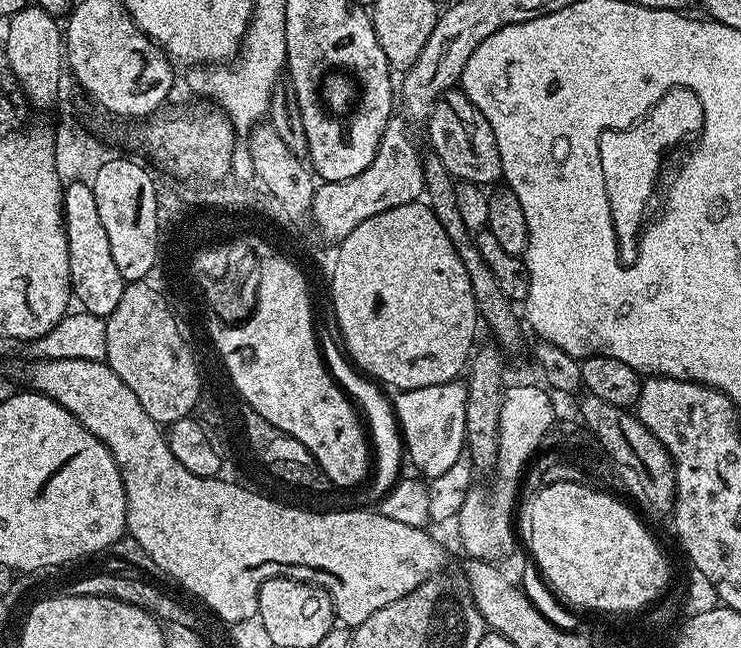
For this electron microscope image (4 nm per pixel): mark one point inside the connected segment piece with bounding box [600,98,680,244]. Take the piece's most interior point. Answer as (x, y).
(630, 155)

